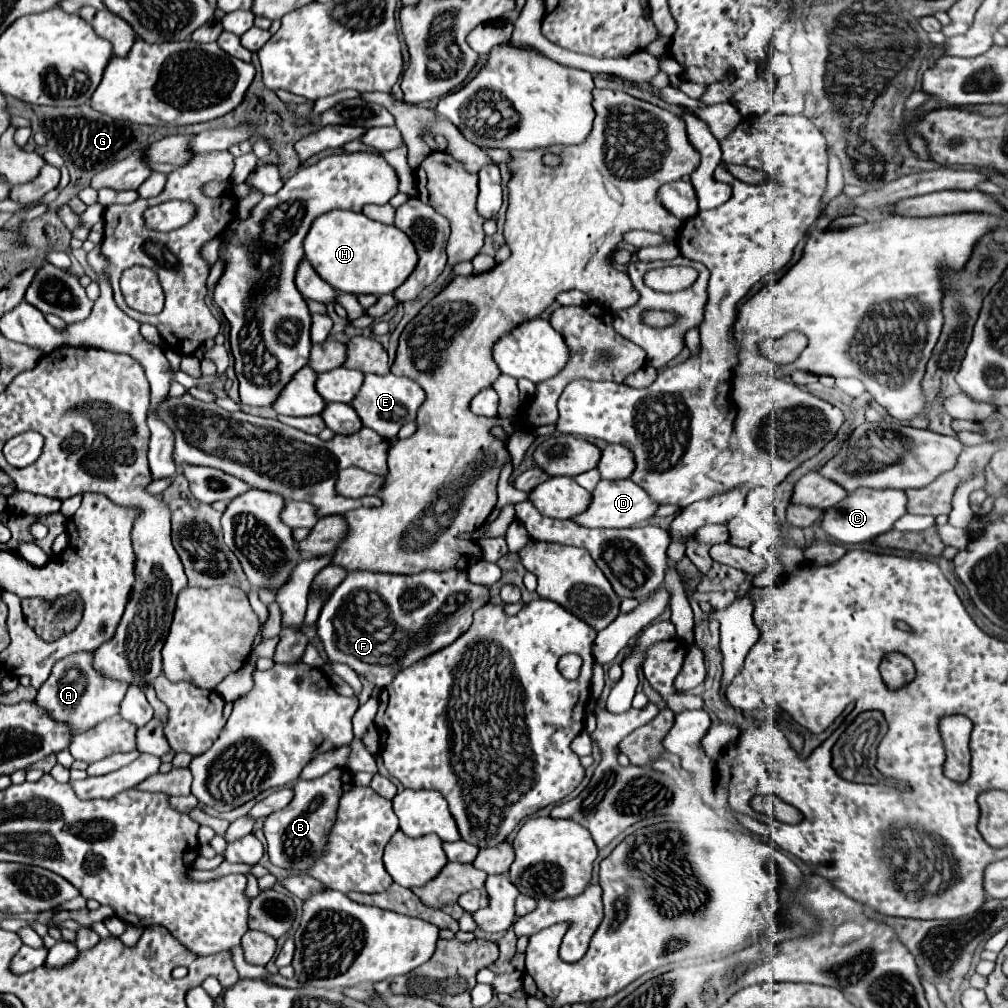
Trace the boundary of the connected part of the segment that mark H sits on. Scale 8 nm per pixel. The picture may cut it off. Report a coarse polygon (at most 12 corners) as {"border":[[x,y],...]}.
{"border":[[327,212],[305,258],[335,290],[393,294],[419,260],[397,226]]}

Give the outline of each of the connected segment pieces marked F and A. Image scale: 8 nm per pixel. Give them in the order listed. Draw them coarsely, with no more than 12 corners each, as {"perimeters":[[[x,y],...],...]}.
{"perimeters":[[[461,570],[351,572],[323,604],[331,662],[385,688],[455,642],[489,588]],[[93,652],[53,664],[37,692],[79,734],[119,714],[127,682],[93,668]]]}

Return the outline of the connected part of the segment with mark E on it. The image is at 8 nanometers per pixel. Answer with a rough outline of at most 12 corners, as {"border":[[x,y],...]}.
{"border":[[367,374],[351,406],[391,440],[425,392],[411,378]]}

